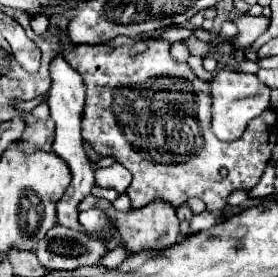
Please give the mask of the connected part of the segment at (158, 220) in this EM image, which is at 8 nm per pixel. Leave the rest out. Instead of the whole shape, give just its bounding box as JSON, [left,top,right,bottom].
[108,201,182,253]

